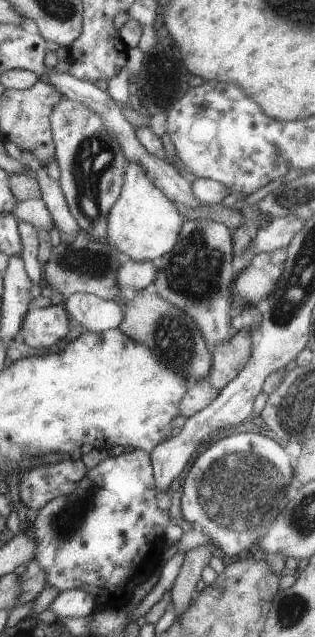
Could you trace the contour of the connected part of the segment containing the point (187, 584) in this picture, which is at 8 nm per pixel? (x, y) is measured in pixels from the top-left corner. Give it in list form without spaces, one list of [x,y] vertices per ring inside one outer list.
[[[211,542],[184,553],[183,561],[170,590],[170,601],[174,605],[176,619],[189,605],[194,591],[201,585],[201,569],[211,558],[211,553],[206,547],[208,545],[211,546]]]

